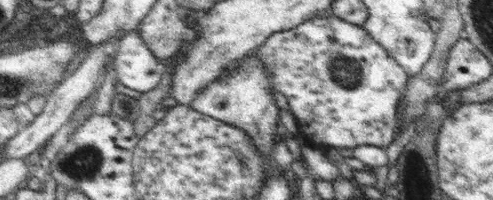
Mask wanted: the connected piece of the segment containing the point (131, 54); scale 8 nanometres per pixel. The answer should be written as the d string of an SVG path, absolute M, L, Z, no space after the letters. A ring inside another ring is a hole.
M140 29L120 40L114 64L113 74L130 89L144 93L160 83L162 64L140 38Z

